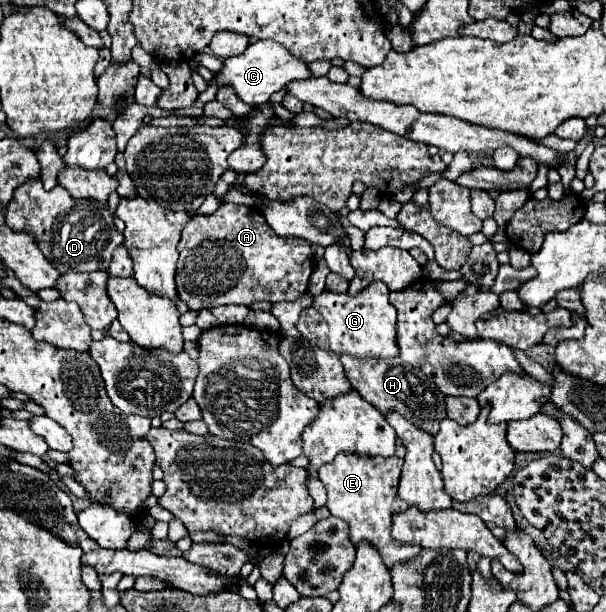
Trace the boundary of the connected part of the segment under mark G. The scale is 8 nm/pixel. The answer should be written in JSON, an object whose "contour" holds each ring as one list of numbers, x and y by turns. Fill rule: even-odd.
{"contour":[[372,282,360,294,336,294,324,290,314,298,312,306,302,310,296,328,314,346,356,358,396,358,396,308,388,302,388,288,384,282]]}

